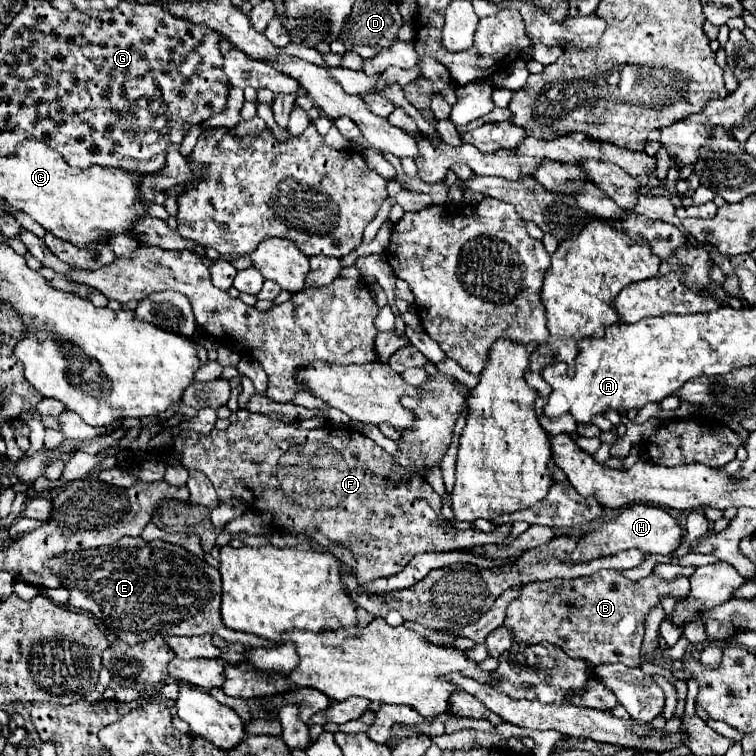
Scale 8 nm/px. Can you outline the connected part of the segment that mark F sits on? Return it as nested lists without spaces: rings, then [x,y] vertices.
[[[252,413],[246,423],[238,421],[226,431],[212,429],[208,435],[182,431],[174,439],[174,447],[178,447],[182,453],[182,465],[186,469],[202,471],[214,483],[220,501],[240,497],[252,503],[256,499],[256,505],[274,509],[272,523],[284,527],[286,533],[306,533],[312,543],[320,547],[348,547],[356,557],[356,579],[360,585],[400,573],[418,553],[460,551],[488,543],[500,545],[512,531],[512,525],[508,523],[496,527],[490,533],[482,533],[478,529],[460,531],[460,535],[458,531],[444,531],[442,499],[432,491],[432,487],[422,477],[412,477],[412,481],[404,481],[404,485],[396,489],[380,489],[380,481],[388,481],[388,477],[396,473],[396,465],[392,465],[392,457],[382,447],[352,429],[334,429],[328,425],[306,431],[298,429],[294,423],[284,423],[280,419]]]

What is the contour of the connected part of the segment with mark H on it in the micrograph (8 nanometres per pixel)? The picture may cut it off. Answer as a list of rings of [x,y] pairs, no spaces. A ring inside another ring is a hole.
[[[634,505],[634,507],[624,509],[618,515],[618,519],[606,523],[602,529],[580,537],[572,553],[572,563],[588,563],[592,559],[616,555],[626,549],[638,549],[644,555],[650,555],[650,553],[670,555],[680,543],[682,543],[682,529],[670,513],[666,513],[660,507],[652,507],[652,505]]]

